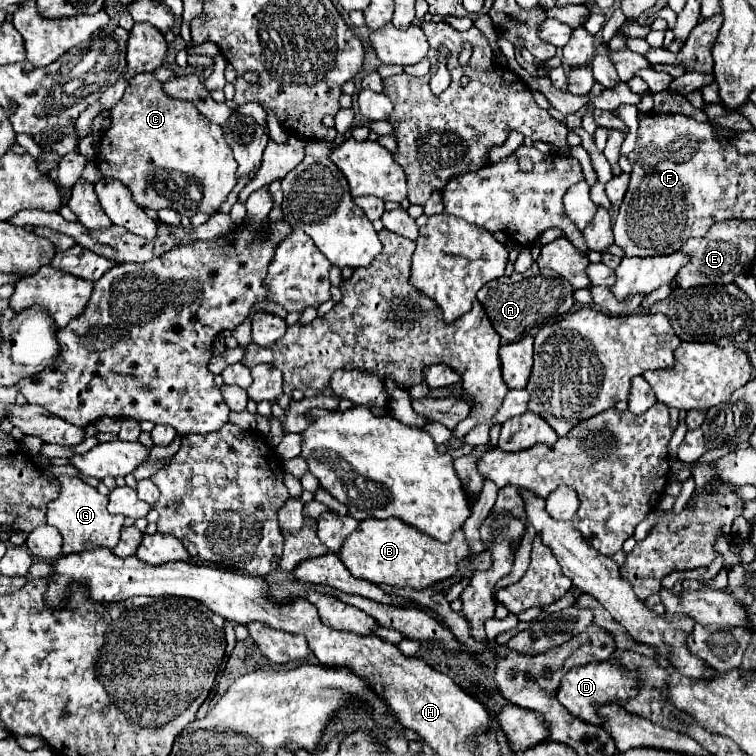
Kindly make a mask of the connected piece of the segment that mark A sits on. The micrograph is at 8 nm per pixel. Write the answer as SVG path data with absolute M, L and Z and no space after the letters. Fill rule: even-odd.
M535 263L525 273L513 273L511 277L501 277L487 283L477 293L479 303L483 305L491 325L505 341L517 341L523 333L531 331L533 327L551 323L557 315L565 315L575 305L573 287L565 279L559 279L553 271L539 269ZM529 289L533 289L533 301L527 297Z

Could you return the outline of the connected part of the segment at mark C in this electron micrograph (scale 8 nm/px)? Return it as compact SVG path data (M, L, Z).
M139 73L127 85L121 101L111 109L111 127L101 135L101 151L97 167L107 179L121 181L129 191L133 201L143 209L163 209L171 207L179 215L193 217L195 213L215 213L227 195L233 191L237 179L237 163L223 139L219 125L211 123L193 103L177 101L161 91L161 83L151 73Z

